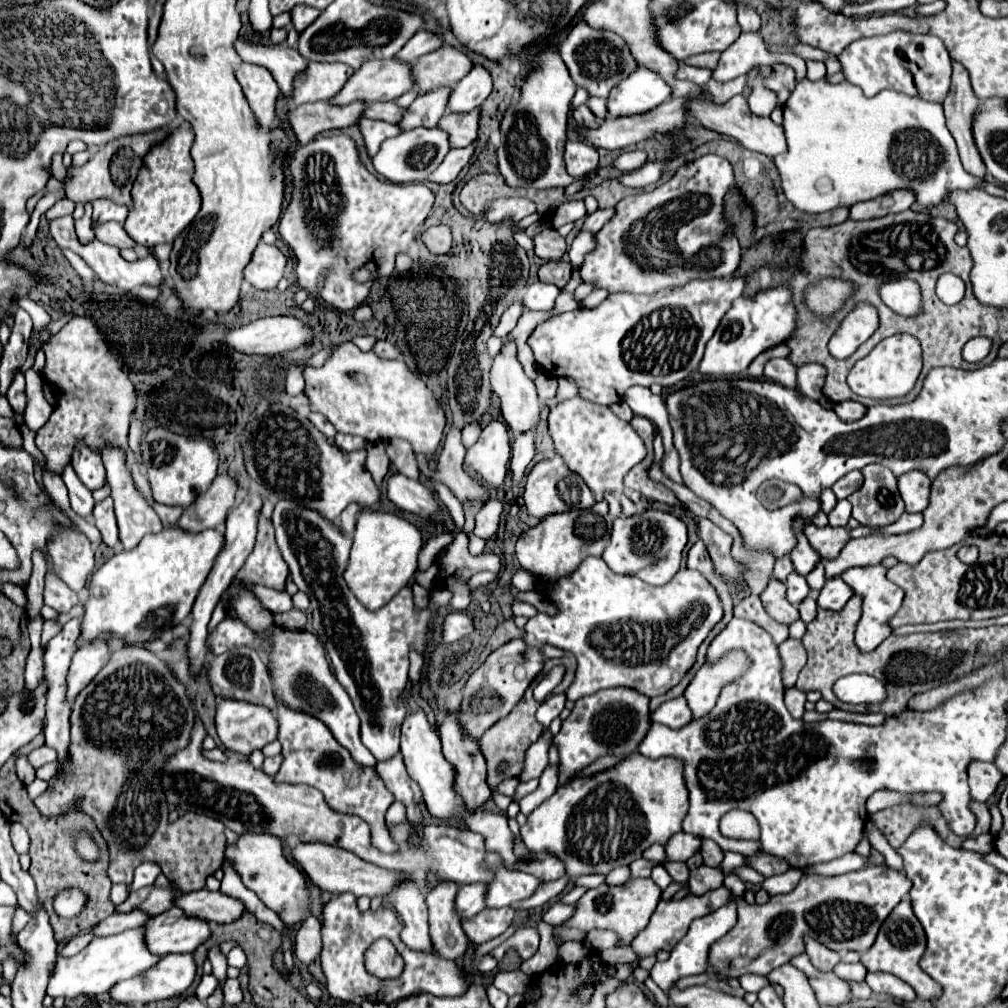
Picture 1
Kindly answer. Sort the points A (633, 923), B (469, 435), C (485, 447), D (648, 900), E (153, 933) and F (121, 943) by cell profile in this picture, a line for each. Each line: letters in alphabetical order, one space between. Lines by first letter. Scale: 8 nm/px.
A D
B
C
E
F

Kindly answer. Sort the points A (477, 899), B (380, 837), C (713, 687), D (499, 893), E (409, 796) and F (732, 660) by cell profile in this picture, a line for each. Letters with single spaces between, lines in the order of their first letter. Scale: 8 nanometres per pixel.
A
B
C F
D
E

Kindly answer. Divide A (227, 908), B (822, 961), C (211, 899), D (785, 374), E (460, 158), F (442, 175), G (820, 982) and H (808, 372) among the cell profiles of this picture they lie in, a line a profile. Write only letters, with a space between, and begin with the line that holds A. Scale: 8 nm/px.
A C
B
D
E F
G
H

